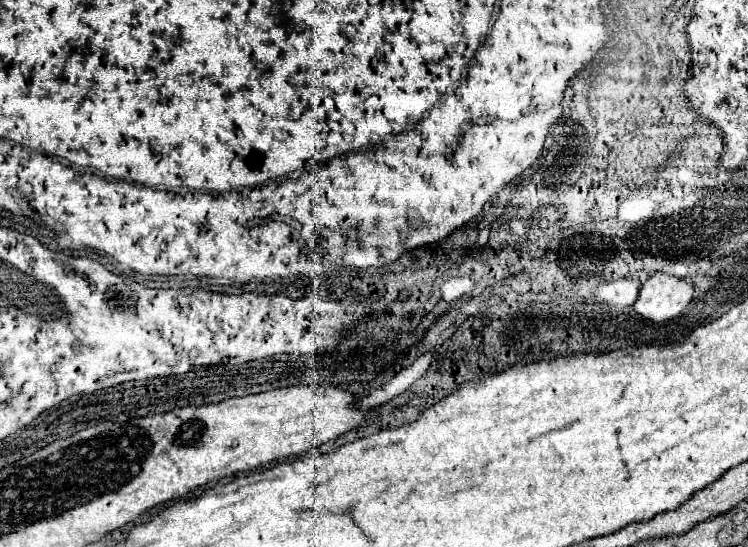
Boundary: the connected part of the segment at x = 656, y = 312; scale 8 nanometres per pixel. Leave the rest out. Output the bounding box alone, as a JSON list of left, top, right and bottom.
[632,272,692,322]

